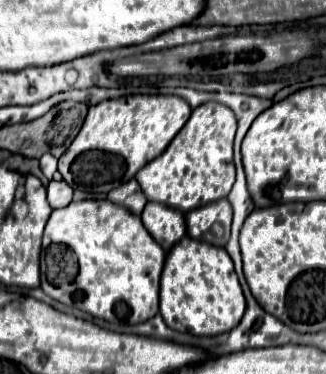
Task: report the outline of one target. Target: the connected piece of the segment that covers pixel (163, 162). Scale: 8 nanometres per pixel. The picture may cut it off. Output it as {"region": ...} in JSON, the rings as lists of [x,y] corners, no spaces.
{"region":[[[203,103],[193,109],[189,121],[175,135],[169,147],[151,163],[147,163],[137,173],[137,183],[141,185],[149,201],[157,201],[183,213],[197,209],[205,203],[227,197],[235,183],[233,165],[233,139],[237,131],[235,113],[221,103]]]}

